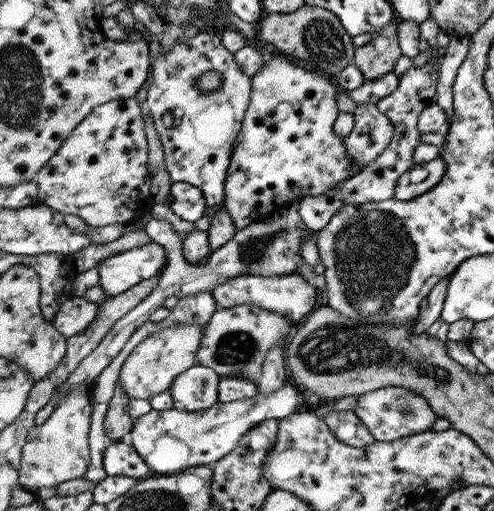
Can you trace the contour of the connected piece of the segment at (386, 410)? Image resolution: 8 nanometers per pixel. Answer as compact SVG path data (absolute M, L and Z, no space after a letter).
M389 386L359 395L354 412L357 417L362 418L376 441L395 441L425 433L434 427L439 418L427 398L409 388L399 386Z

